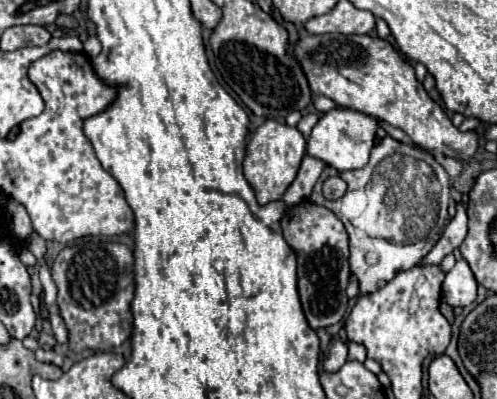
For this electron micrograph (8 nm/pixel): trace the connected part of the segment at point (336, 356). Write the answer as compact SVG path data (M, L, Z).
M332 338L328 350L324 352L324 370L326 372L336 372L344 366L344 362L348 360L348 346L344 340L340 338Z

